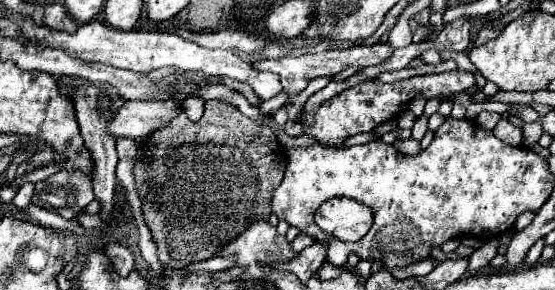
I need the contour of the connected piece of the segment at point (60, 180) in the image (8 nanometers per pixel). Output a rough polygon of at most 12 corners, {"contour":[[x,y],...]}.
{"contour":[[61,170],[37,182],[35,206],[67,220],[95,200],[91,178]]}

